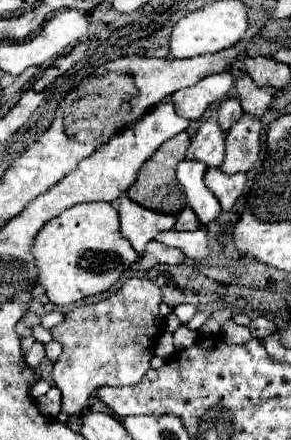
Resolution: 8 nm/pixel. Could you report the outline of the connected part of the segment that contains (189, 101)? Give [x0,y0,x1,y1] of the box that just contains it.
[172,72,236,120]

